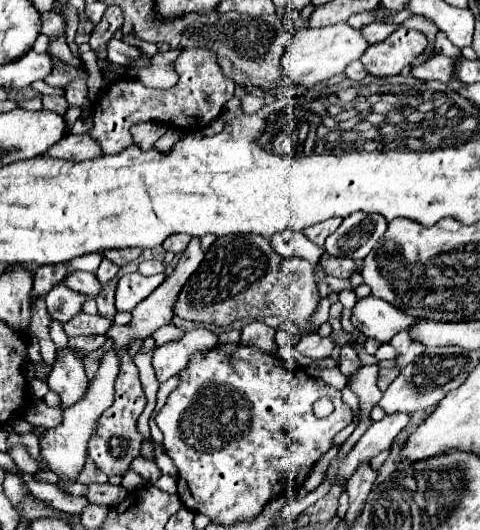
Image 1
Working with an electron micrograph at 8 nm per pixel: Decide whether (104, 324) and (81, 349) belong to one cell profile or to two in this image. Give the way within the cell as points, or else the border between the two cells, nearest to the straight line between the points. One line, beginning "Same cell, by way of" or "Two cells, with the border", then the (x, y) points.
Two cells, with the border (69, 338), (76, 338), (79, 336), (96, 336), (103, 334), (107, 335)

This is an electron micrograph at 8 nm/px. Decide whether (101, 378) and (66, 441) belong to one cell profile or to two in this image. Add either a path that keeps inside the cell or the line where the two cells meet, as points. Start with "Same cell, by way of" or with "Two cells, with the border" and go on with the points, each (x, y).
Same cell, by way of (89, 411)

